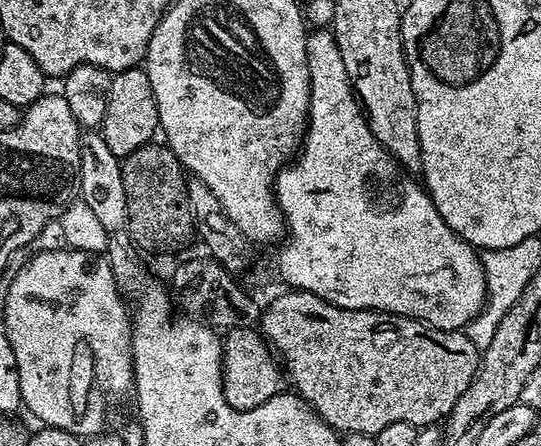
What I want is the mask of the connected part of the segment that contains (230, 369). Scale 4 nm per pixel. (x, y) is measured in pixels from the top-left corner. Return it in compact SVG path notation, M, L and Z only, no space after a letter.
M231 327L225 333L221 346L223 348L223 394L232 408L238 411L253 410L285 389L285 373L279 363L277 361L275 363L270 358L271 347L255 327Z

